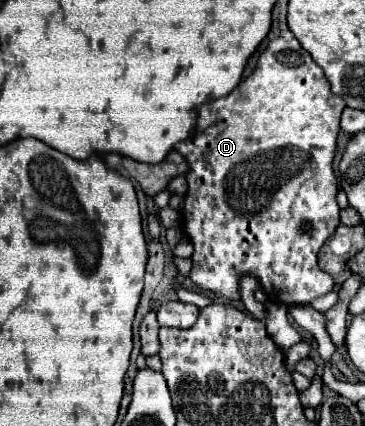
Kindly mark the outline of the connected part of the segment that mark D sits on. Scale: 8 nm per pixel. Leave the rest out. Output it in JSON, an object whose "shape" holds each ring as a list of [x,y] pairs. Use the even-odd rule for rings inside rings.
{"shape":[[[273,39],[269,43],[269,47],[261,53],[261,59],[257,63],[257,69],[253,71],[251,77],[247,77],[245,81],[239,83],[239,87],[231,93],[231,95],[225,95],[225,97],[219,97],[215,99],[213,103],[205,103],[203,107],[199,107],[199,123],[197,123],[197,133],[187,139],[187,141],[181,141],[175,145],[175,149],[189,161],[189,167],[191,171],[187,173],[187,183],[189,183],[189,191],[185,195],[185,209],[183,209],[183,223],[185,223],[185,231],[187,231],[187,237],[193,241],[195,245],[195,251],[193,251],[193,267],[191,267],[191,281],[201,287],[203,291],[211,291],[215,295],[221,295],[221,297],[227,297],[227,299],[239,299],[239,279],[243,275],[253,275],[259,279],[259,283],[265,289],[265,295],[269,301],[273,303],[279,303],[279,305],[307,305],[311,299],[315,297],[321,297],[325,293],[329,293],[333,289],[333,279],[331,275],[327,275],[325,271],[319,269],[317,265],[317,253],[319,249],[323,247],[323,243],[333,235],[333,231],[337,229],[339,225],[339,205],[337,205],[337,179],[335,179],[335,173],[333,173],[333,157],[335,157],[335,149],[337,149],[337,133],[339,133],[339,117],[345,109],[345,101],[331,93],[331,87],[329,87],[329,81],[325,79],[321,67],[315,65],[315,61],[311,59],[311,55],[301,49],[301,43],[297,39]],[[303,223],[309,223],[313,227],[311,233],[303,233],[301,231],[301,225]]]}

